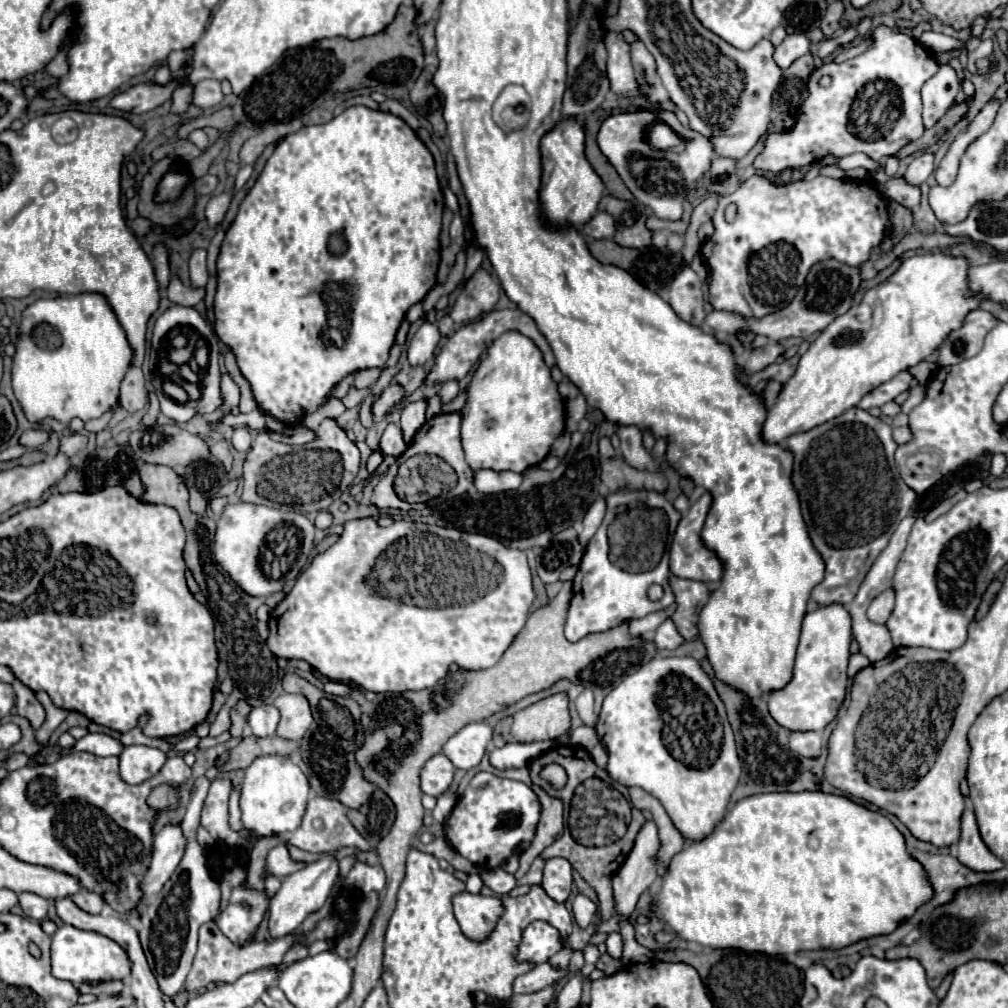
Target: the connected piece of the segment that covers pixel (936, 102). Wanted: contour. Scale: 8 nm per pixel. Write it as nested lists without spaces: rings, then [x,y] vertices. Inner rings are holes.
[[[940,65],[938,73],[930,77],[922,87],[922,119],[924,127],[930,129],[944,117],[944,113],[954,105],[954,99],[960,91],[960,79],[954,67]]]

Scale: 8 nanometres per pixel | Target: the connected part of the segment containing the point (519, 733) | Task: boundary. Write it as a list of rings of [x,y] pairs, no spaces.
[[[558,693],[514,713],[510,737],[514,743],[548,741],[568,733],[570,727],[572,719],[568,711],[568,695]]]

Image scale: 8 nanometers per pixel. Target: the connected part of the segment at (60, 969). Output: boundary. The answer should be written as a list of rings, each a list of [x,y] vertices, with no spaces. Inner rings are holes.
[[[62,925],[52,935],[52,975],[62,981],[70,981],[74,987],[80,983],[98,985],[102,981],[124,981],[132,973],[132,961],[128,953],[110,937],[74,929],[72,925]]]

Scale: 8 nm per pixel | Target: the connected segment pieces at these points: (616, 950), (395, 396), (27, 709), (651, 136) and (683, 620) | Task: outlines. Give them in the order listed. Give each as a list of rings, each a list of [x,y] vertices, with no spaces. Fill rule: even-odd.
[[[610,933],[610,935],[608,935],[606,947],[608,947],[608,953],[610,953],[612,957],[620,957],[620,955],[622,955],[622,945],[624,945],[624,941],[622,941],[620,933]]]
[[[392,381],[392,383],[382,391],[382,395],[374,401],[374,405],[372,405],[372,415],[374,415],[374,419],[384,419],[384,417],[388,415],[388,411],[390,411],[404,395],[406,395],[404,387],[402,387],[400,383]]]
[[[14,679],[12,687],[14,687],[14,693],[16,693],[16,711],[18,711],[18,715],[26,717],[30,721],[32,729],[40,729],[42,723],[44,723],[44,709],[34,699],[34,691],[28,689],[26,685],[22,685],[18,679]]]
[[[654,123],[654,125],[650,125],[650,129],[646,133],[646,139],[648,139],[648,143],[654,149],[670,149],[670,147],[682,143],[682,139],[666,123]]]
[[[670,575],[670,587],[674,591],[675,603],[678,603],[678,609],[672,615],[672,621],[678,629],[678,633],[686,641],[692,641],[698,637],[698,629],[696,629],[698,613],[706,605],[710,591],[708,591],[706,583],[682,579],[676,575]]]

